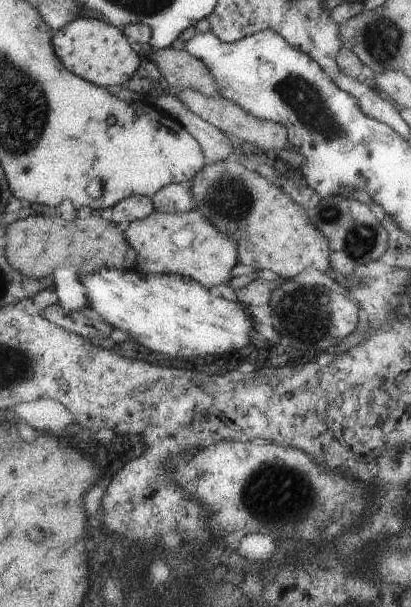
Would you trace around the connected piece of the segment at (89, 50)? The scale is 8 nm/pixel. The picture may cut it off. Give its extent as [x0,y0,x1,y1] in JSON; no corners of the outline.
[51,17,140,89]

